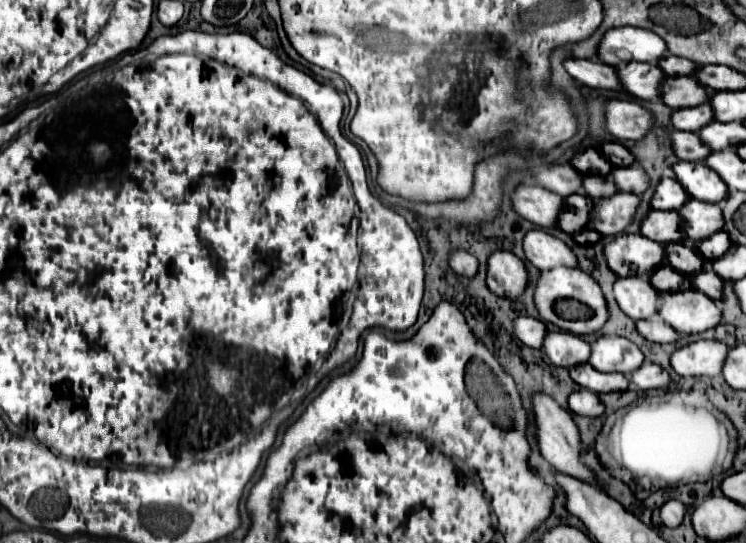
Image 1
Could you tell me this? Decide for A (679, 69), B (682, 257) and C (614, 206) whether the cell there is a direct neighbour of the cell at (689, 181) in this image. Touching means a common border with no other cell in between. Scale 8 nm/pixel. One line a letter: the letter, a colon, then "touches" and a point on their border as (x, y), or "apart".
A: apart
B: apart
C: apart

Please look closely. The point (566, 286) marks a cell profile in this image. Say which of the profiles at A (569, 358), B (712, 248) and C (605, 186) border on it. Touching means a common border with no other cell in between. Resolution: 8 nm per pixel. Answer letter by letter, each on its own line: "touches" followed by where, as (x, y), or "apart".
A: touches (571, 332)
B: apart
C: apart

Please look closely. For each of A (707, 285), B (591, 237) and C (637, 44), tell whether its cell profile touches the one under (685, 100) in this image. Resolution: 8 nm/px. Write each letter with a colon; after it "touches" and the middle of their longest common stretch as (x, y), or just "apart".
A: apart
B: apart
C: apart

